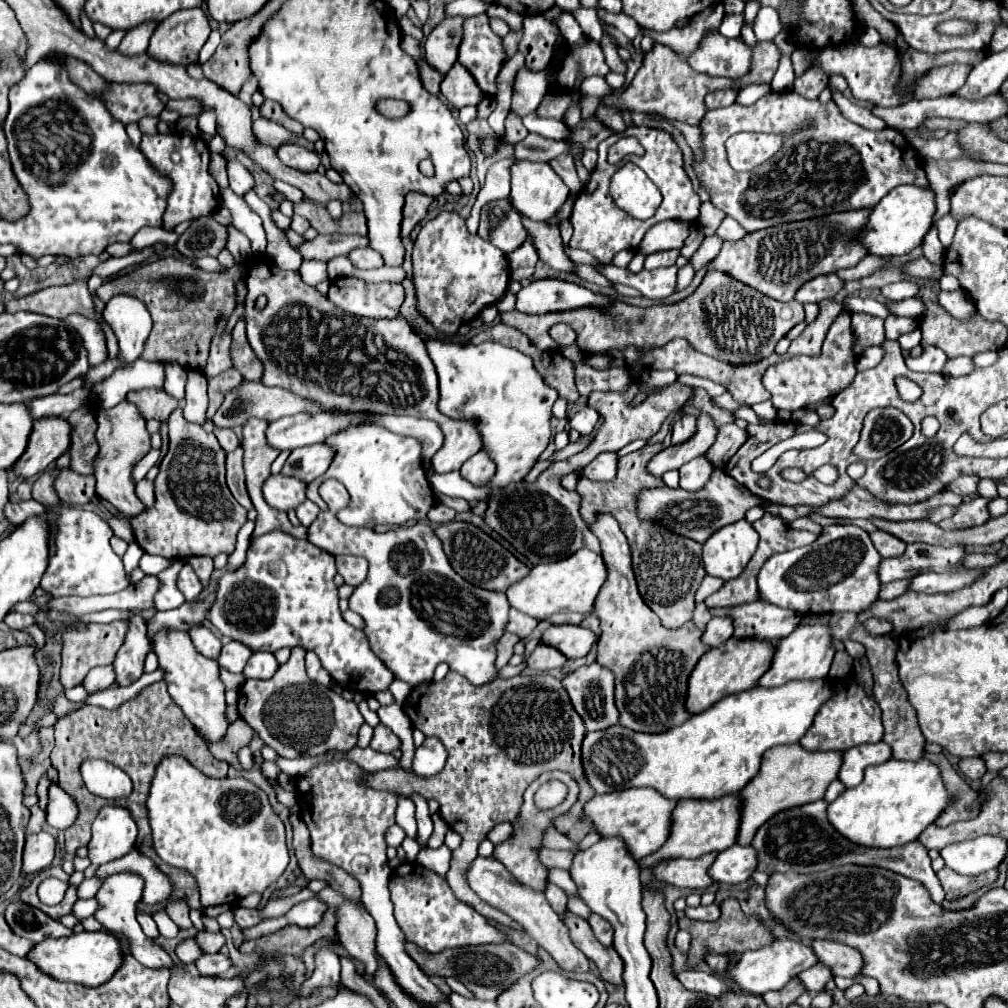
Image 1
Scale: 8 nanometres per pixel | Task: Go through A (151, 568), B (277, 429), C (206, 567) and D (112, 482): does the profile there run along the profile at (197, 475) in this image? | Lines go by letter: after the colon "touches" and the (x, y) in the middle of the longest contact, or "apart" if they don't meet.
A: touches (160, 555)
B: apart
C: touches (201, 555)
D: touches (132, 525)

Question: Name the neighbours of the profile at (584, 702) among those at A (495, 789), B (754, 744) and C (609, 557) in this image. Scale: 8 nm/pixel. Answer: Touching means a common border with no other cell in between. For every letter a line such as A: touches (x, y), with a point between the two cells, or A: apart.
A: touches (573, 705)
B: touches (603, 729)
C: touches (614, 687)

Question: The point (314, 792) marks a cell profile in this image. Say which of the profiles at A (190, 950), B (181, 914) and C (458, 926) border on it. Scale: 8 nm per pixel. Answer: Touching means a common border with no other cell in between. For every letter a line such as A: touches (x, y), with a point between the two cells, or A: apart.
A: apart
B: apart
C: touches (392, 908)

